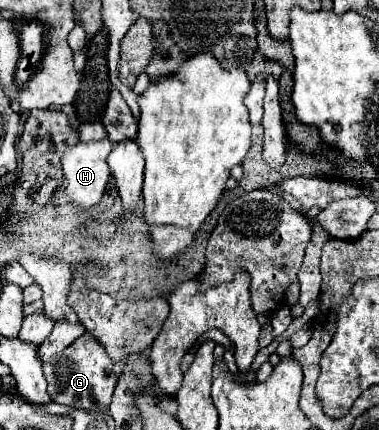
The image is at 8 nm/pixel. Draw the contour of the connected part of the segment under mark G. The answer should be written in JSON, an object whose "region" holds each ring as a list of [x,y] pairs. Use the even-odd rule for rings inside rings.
{"region":[[[83,333],[77,341],[73,341],[61,355],[55,355],[47,365],[43,365],[45,379],[49,383],[49,395],[55,403],[79,407],[79,409],[103,409],[109,407],[113,389],[117,385],[117,375],[113,375],[113,363],[107,359],[107,353],[91,335]]]}

